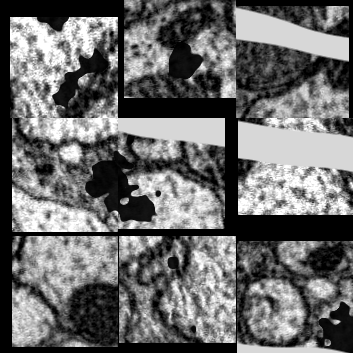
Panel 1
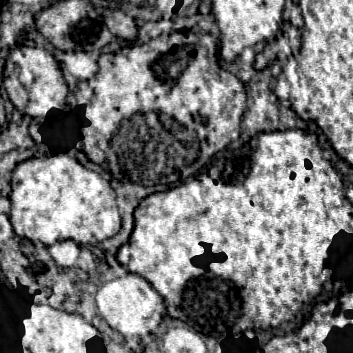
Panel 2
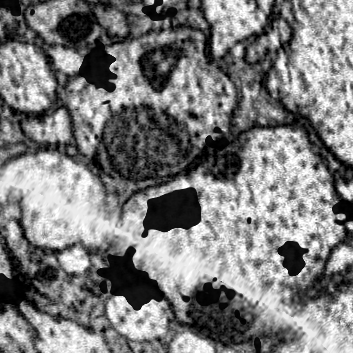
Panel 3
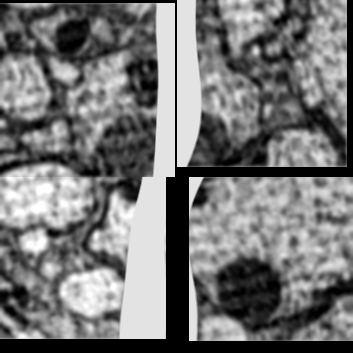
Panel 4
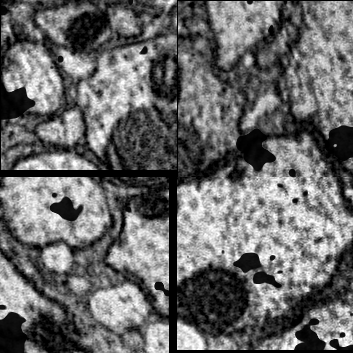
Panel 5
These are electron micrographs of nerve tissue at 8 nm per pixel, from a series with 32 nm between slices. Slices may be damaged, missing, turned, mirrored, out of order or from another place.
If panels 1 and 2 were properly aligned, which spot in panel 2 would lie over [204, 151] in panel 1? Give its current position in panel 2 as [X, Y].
[101, 140]

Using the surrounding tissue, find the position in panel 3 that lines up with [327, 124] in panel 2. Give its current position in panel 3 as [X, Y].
[317, 118]

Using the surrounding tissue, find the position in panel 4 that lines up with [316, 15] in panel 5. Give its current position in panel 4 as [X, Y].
[321, 5]

